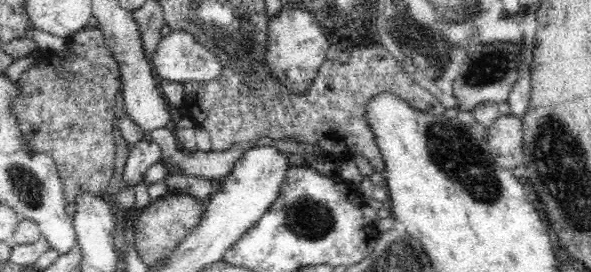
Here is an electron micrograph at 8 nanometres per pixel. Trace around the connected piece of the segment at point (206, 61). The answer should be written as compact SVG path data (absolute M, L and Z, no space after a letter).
M172 31L161 38L158 48L152 54L150 61L157 80L165 79L177 82L182 86L192 82L206 83L215 80L217 76L221 76L224 67L215 54L205 49L205 46L195 40L191 34L181 31Z

